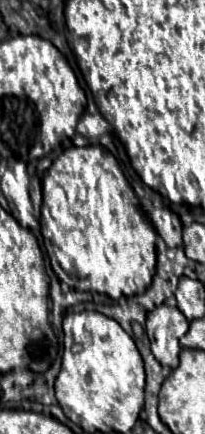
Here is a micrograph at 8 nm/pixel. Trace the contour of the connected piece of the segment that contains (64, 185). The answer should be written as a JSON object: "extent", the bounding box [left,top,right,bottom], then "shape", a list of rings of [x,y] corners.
{"extent":[40,146,157,300],"shape":[[[71,146],[64,150],[63,154],[51,164],[51,168],[47,170],[45,178],[42,179],[42,205],[40,210],[40,227],[41,234],[43,234],[43,240],[45,240],[45,250],[47,250],[47,256],[49,256],[49,262],[51,262],[51,268],[53,272],[65,282],[69,284],[71,288],[75,290],[93,290],[93,292],[101,292],[101,294],[107,294],[111,296],[113,300],[117,300],[121,294],[123,296],[133,296],[133,294],[141,294],[145,292],[149,286],[151,286],[151,280],[153,280],[153,274],[155,274],[155,254],[153,254],[153,244],[157,240],[157,232],[153,234],[153,224],[148,221],[144,212],[141,212],[141,202],[139,198],[135,196],[133,188],[129,186],[129,182],[125,180],[117,160],[103,148],[103,146],[85,146],[85,148],[77,148],[77,146]]]}

